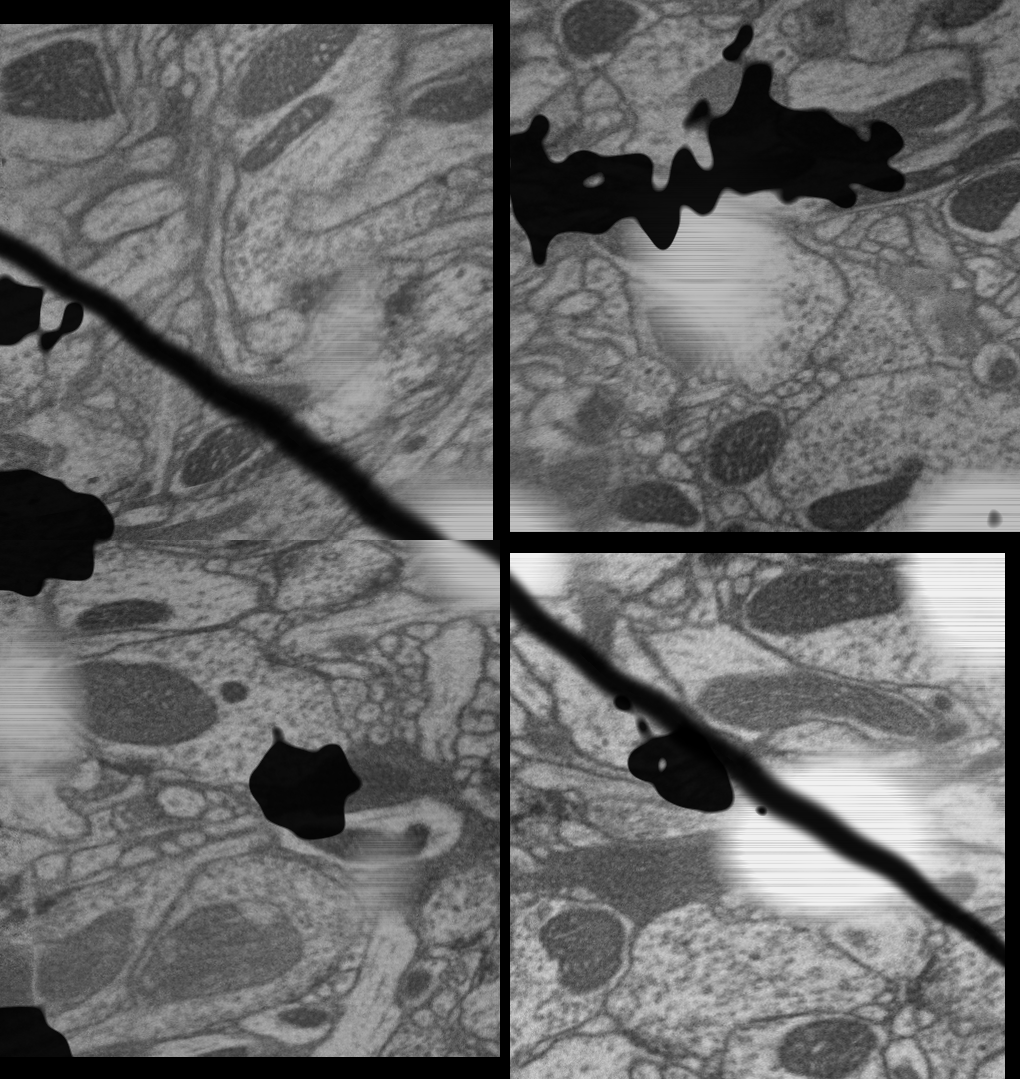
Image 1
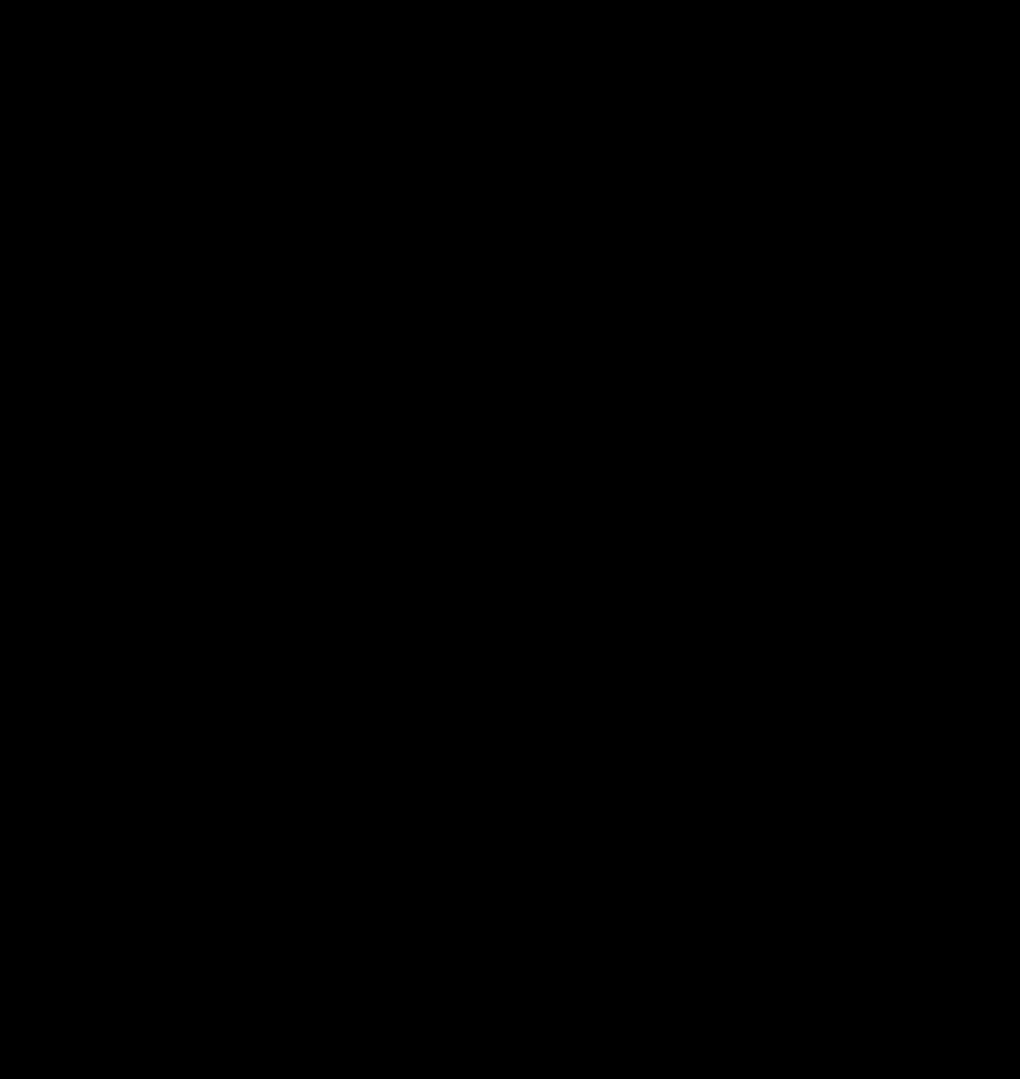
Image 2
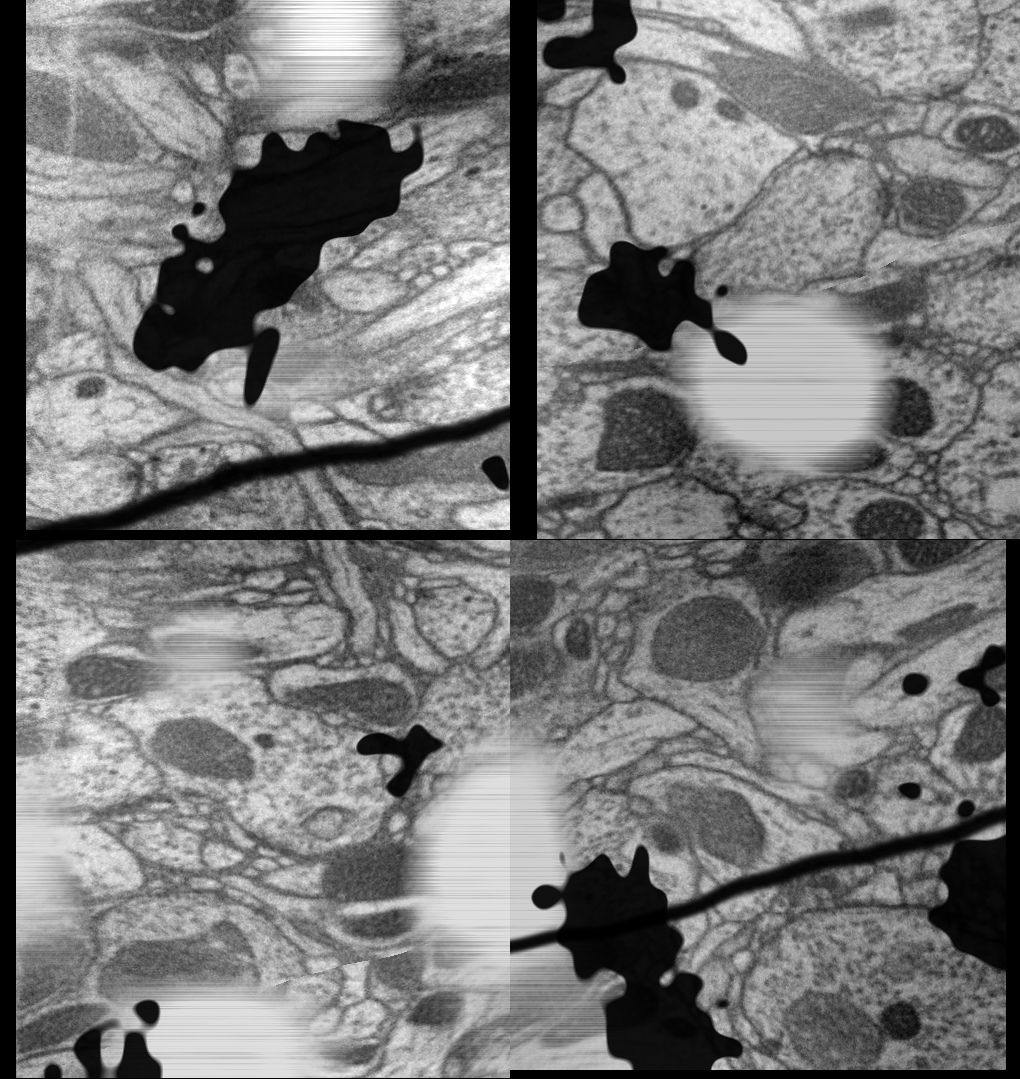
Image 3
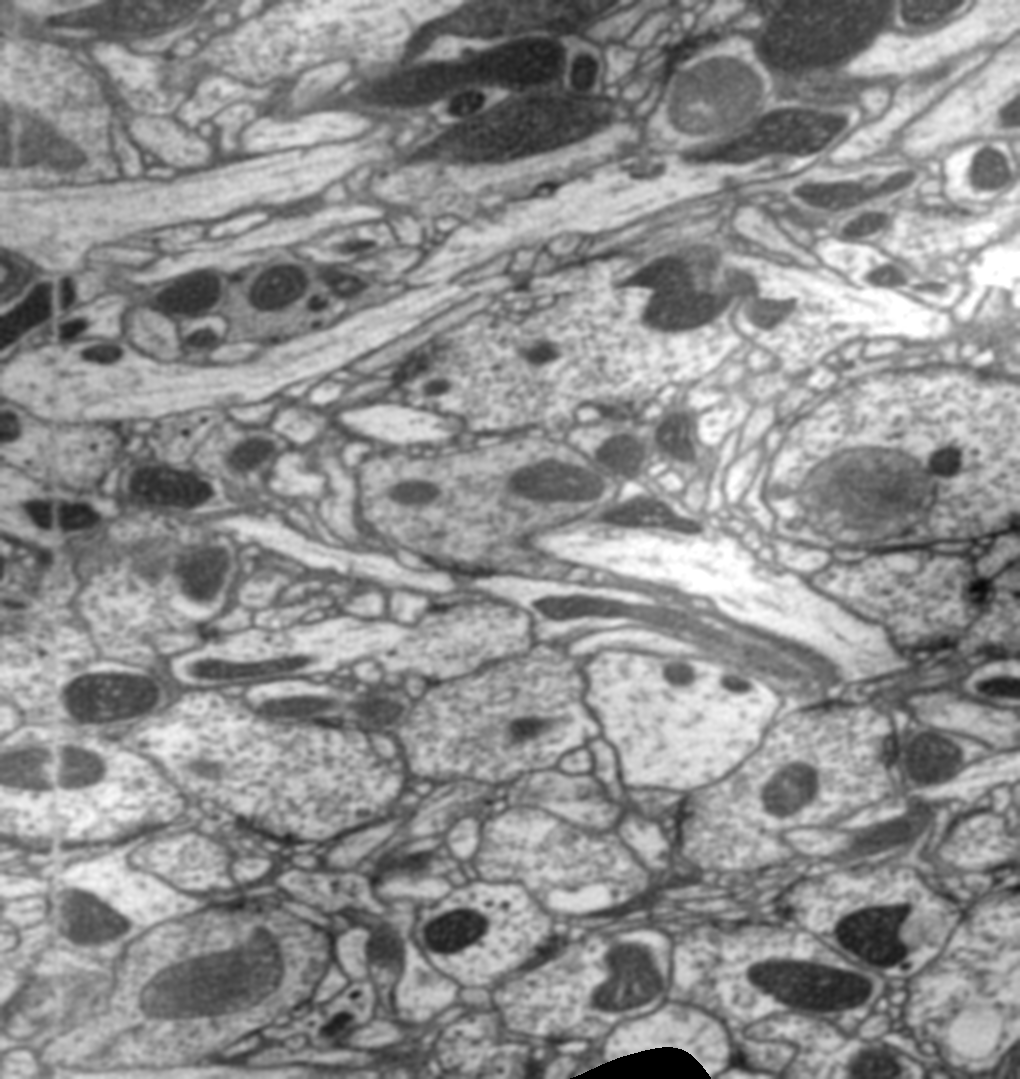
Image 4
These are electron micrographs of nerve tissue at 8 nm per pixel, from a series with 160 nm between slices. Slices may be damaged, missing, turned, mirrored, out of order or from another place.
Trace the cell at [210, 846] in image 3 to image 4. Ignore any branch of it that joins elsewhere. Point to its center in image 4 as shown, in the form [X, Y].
[252, 870]

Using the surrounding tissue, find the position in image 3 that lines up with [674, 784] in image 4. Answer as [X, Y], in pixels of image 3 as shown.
[677, 238]

